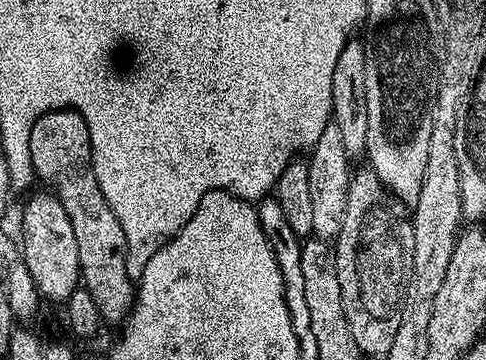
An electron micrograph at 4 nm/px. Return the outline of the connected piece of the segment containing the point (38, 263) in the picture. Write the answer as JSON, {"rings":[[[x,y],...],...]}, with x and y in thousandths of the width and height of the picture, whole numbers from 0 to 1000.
{"rings":[[[101,531],[64,533],[53,572],[45,581],[45,658],[41,683],[49,731],[76,797],[80,817],[99,839],[134,842],[148,808],[165,800],[169,756],[165,753],[165,697],[156,697],[156,650],[140,611],[140,586],[123,553]]]}

